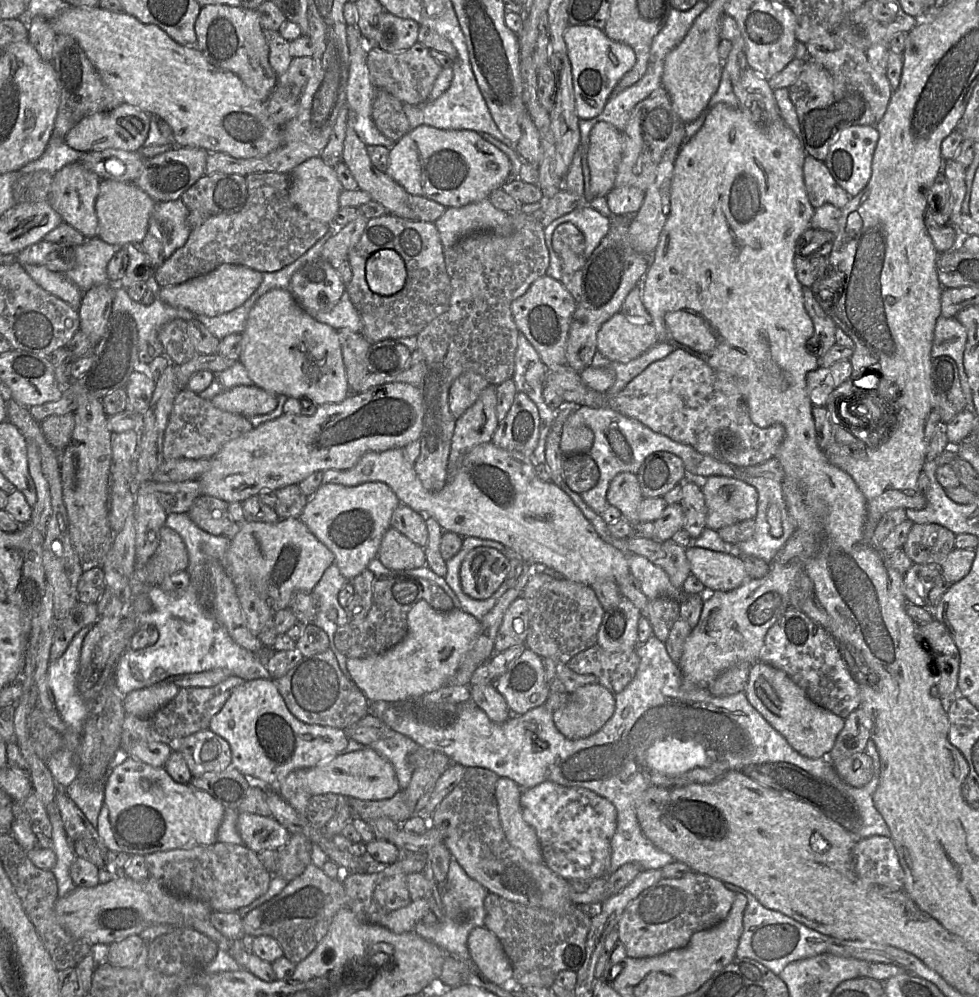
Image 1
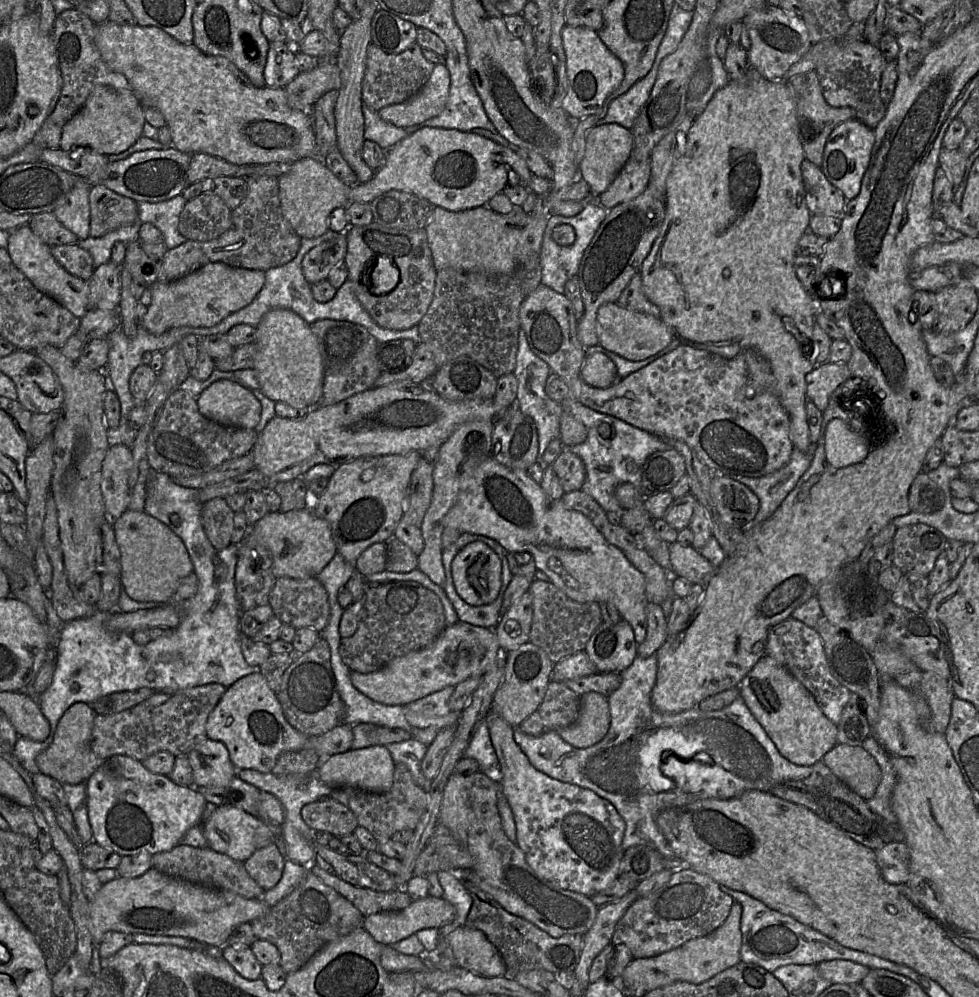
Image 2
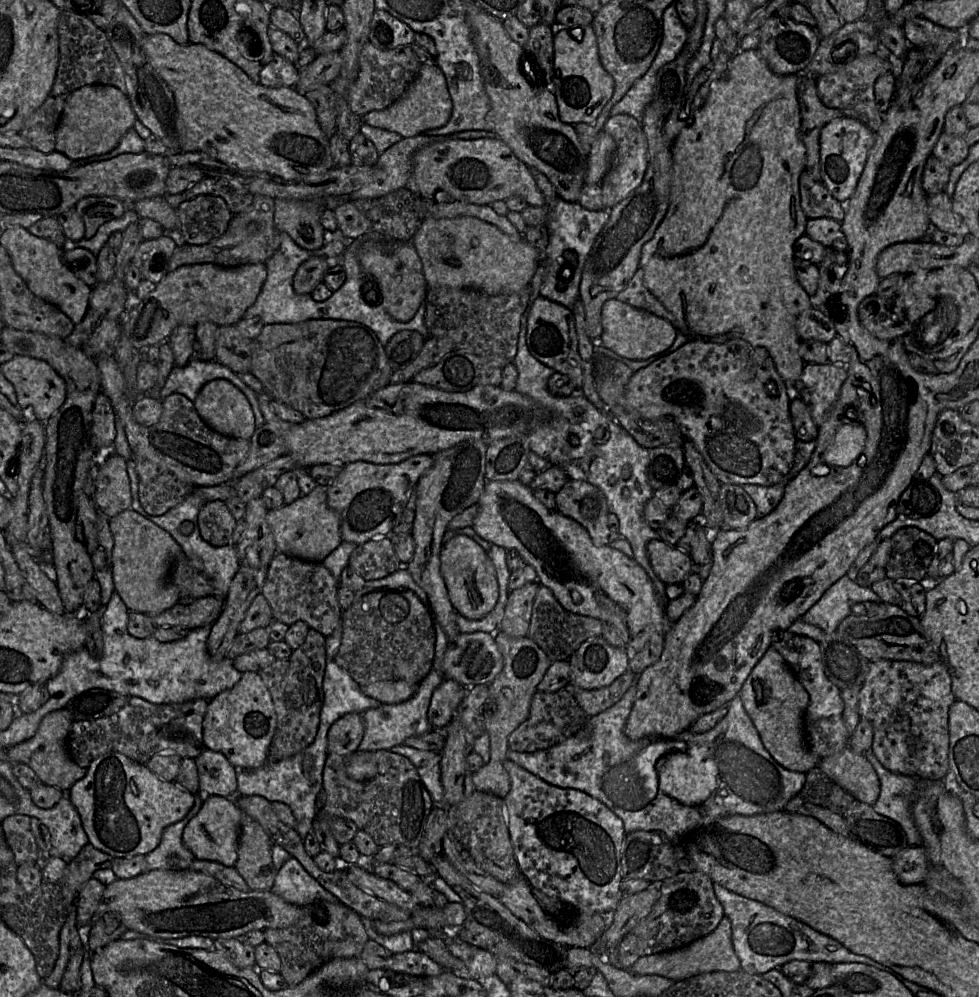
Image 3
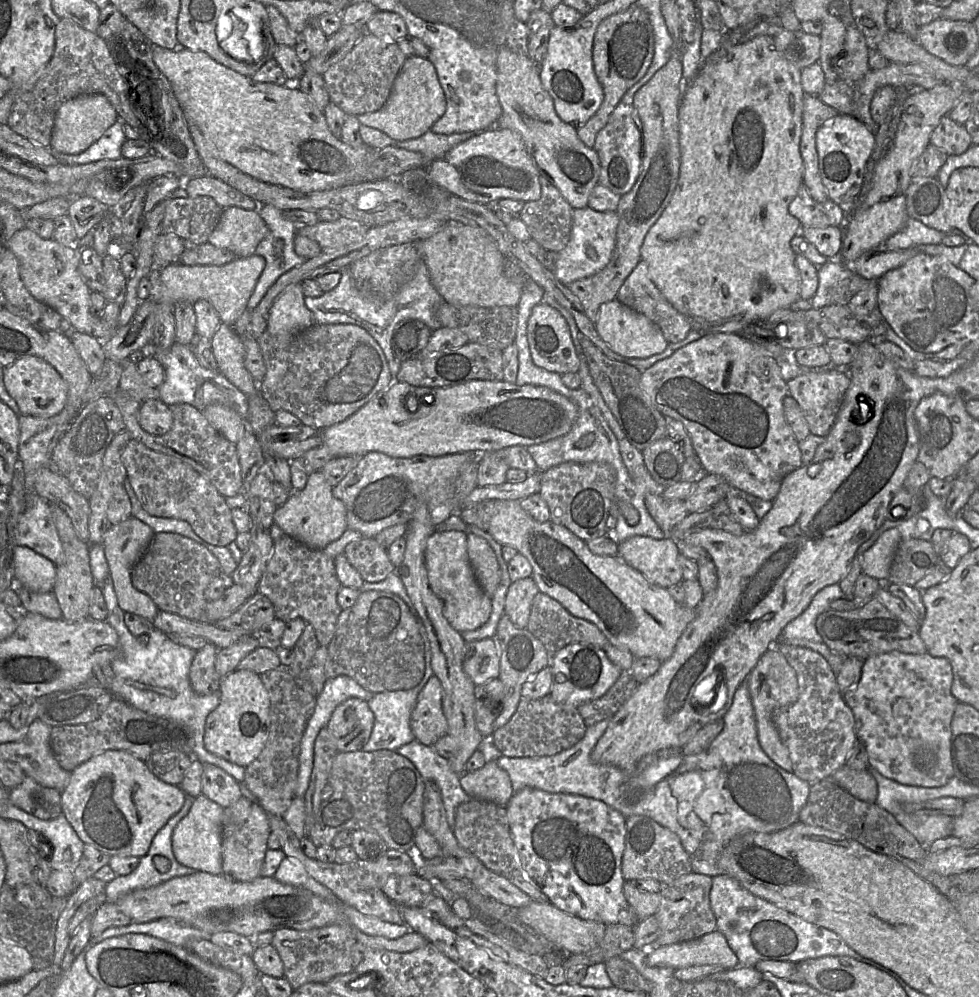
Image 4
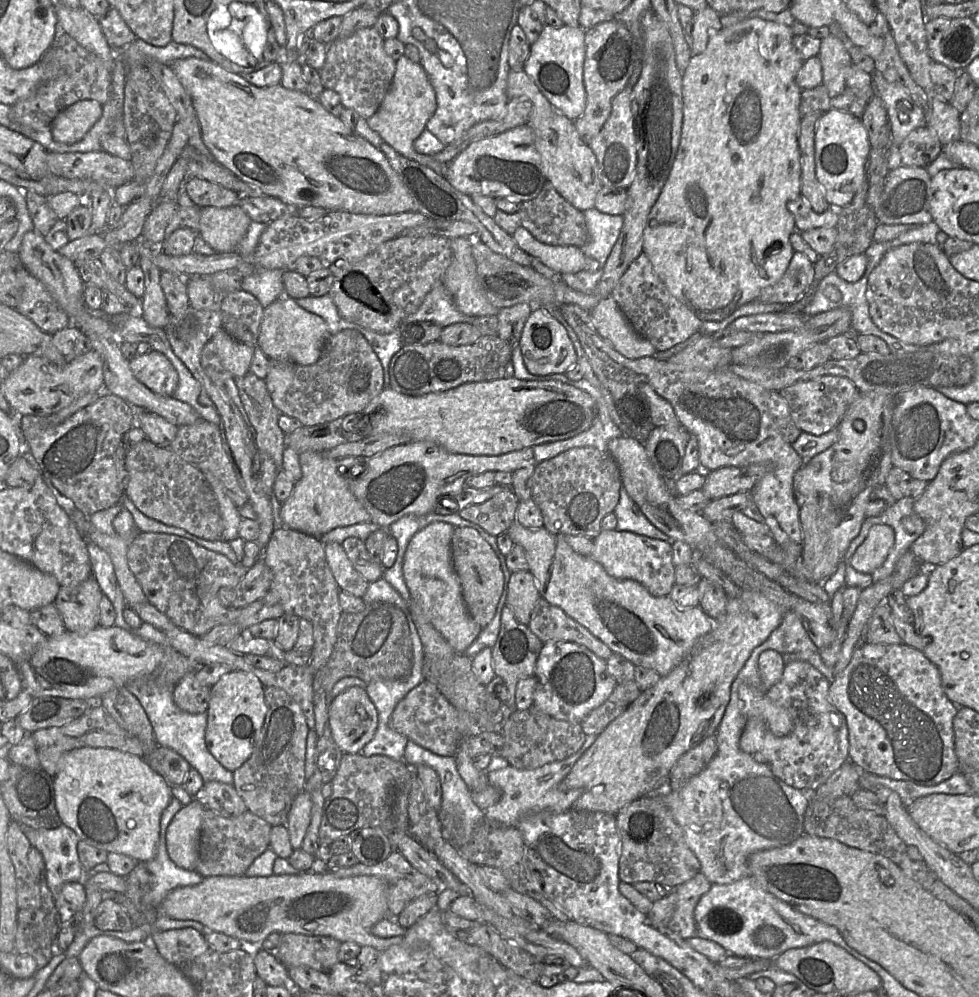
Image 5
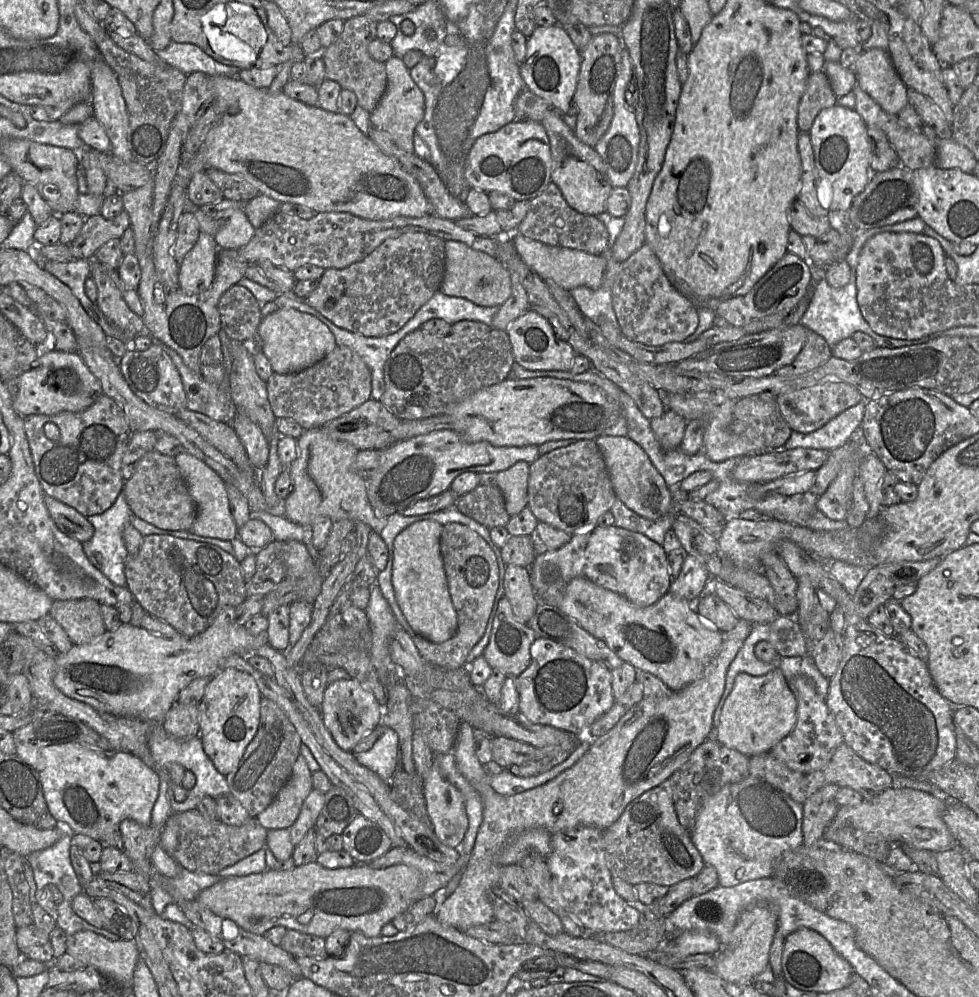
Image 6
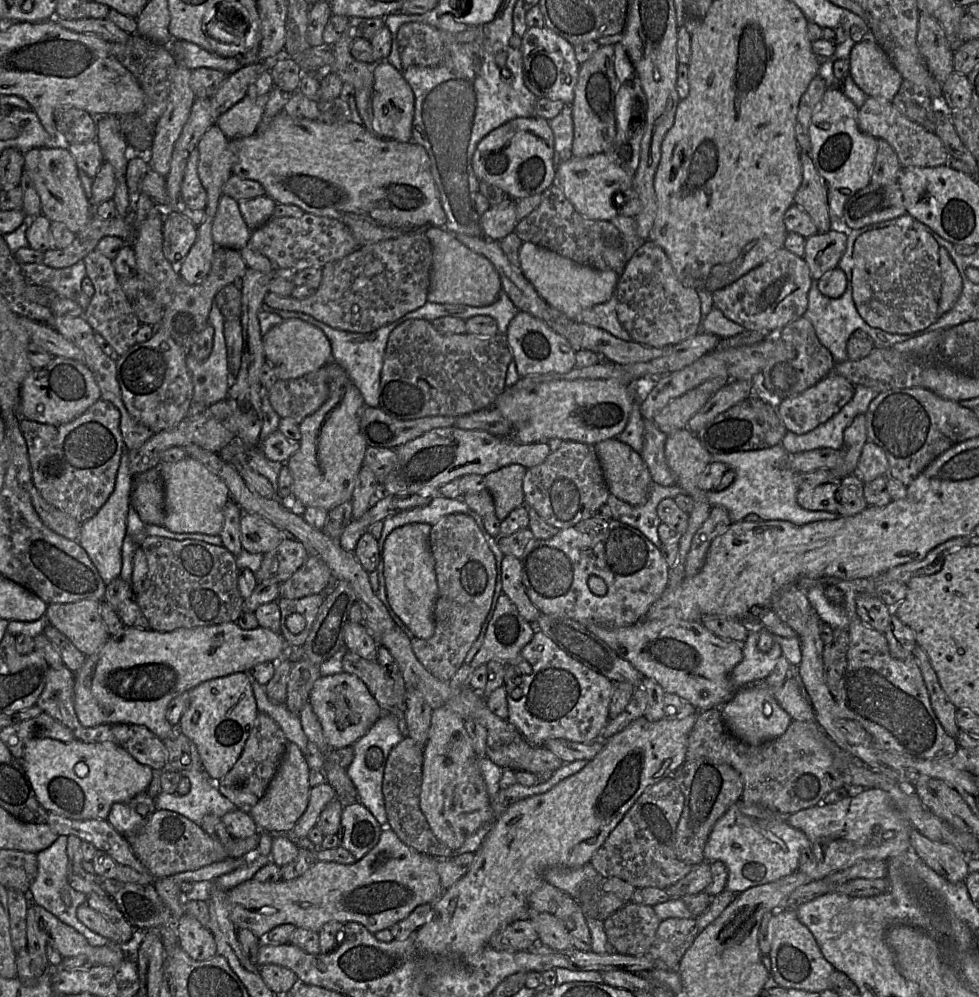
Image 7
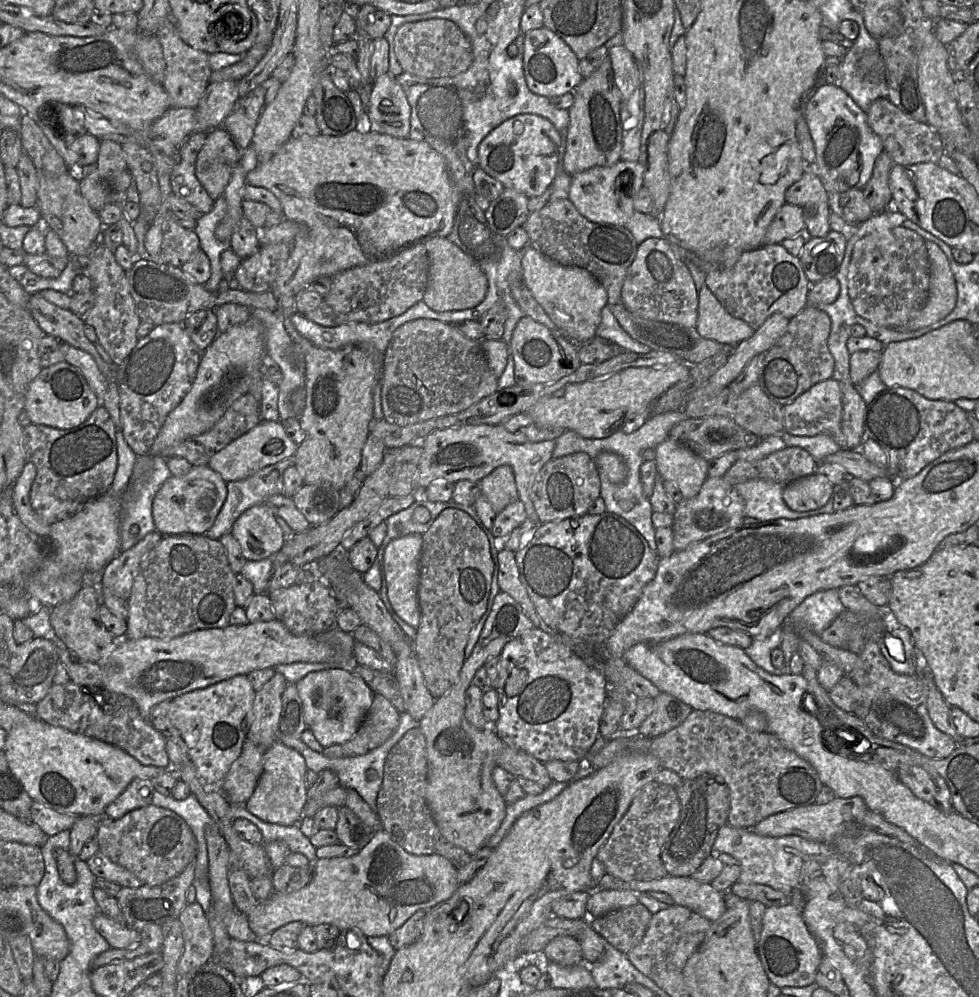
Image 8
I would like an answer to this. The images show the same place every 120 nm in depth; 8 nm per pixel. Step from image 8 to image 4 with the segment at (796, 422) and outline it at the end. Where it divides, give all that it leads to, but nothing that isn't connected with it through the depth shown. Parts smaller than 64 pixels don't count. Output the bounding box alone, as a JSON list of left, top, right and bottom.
[787,367,850,437]

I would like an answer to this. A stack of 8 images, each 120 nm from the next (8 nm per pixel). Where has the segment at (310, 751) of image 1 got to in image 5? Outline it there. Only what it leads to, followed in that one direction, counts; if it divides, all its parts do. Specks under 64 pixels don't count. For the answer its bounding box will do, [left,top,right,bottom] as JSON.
[205,671,378,772]

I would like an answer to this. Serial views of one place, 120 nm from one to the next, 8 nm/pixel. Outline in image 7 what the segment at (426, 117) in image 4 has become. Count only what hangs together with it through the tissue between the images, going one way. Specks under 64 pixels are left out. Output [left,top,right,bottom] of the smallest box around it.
[373,60,415,142]

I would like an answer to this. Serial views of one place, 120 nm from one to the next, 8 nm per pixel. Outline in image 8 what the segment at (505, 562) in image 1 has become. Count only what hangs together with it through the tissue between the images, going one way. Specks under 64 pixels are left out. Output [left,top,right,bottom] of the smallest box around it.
[383,533,422,629]

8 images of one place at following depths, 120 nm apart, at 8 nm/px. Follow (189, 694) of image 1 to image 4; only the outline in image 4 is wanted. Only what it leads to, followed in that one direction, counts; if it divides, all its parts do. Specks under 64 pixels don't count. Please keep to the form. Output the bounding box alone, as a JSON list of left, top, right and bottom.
[50,698,194,772]

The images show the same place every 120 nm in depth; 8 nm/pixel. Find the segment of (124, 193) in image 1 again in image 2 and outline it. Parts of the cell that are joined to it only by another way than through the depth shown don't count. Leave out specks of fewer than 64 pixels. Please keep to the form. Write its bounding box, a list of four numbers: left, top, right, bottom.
[89,184,138,238]

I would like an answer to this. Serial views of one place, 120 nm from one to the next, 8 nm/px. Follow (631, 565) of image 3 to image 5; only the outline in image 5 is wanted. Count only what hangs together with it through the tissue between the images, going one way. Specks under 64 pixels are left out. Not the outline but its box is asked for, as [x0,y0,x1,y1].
[506,521,714,677]

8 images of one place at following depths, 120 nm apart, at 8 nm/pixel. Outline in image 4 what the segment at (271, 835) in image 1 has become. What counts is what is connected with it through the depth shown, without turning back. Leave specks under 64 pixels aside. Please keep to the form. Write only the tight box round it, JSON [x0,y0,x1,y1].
[172,794,224,875]

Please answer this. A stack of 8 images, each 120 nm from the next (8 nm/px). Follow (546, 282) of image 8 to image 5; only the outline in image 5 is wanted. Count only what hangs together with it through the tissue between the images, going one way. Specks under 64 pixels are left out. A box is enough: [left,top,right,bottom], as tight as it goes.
[512,227,599,273]

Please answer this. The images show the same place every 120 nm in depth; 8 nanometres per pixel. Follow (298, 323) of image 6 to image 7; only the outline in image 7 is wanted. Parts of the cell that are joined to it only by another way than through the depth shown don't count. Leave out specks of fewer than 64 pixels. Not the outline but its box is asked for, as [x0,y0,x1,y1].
[263,318,332,379]

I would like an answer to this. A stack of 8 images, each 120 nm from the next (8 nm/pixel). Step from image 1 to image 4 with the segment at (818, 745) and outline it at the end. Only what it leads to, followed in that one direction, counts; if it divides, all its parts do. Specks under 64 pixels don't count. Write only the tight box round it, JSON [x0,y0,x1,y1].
[747,647,799,772]

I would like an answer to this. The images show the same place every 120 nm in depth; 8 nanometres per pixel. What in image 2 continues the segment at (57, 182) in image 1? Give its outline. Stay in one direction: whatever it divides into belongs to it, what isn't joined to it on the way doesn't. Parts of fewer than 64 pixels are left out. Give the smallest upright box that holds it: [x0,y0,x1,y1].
[53,178,92,240]

